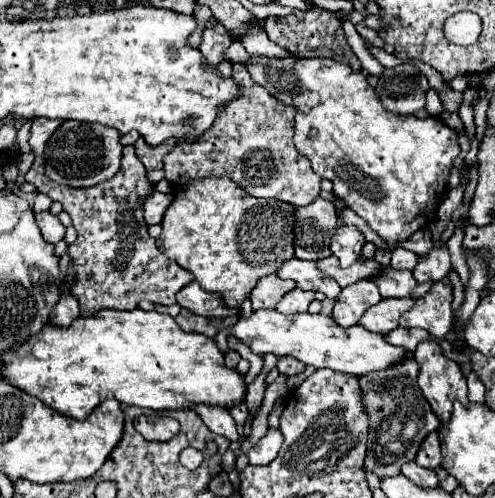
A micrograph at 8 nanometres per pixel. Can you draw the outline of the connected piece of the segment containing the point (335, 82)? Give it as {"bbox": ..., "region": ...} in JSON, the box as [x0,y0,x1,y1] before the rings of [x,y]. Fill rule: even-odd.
{"bbox":[245,55,461,245],"region":[[[251,55],[245,67],[251,79],[265,87],[271,97],[297,109],[295,145],[309,157],[315,173],[333,181],[333,193],[341,197],[361,219],[365,219],[379,237],[383,237],[389,245],[397,245],[433,219],[439,201],[435,195],[441,197],[445,193],[453,161],[461,153],[455,131],[451,131],[439,117],[429,115],[419,119],[415,115],[397,115],[387,111],[363,73],[327,57],[273,59],[265,55]],[[311,129],[317,129],[313,137],[309,137]]]}

